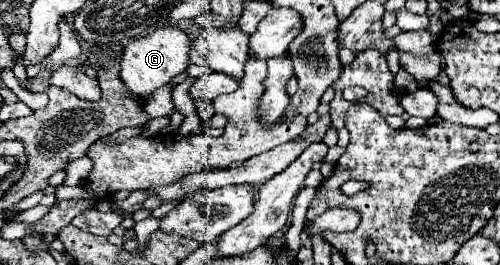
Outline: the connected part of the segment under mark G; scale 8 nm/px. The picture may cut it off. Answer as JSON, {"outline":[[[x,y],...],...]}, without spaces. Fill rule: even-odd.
{"outline":[[[166,25],[156,31],[152,31],[146,37],[138,37],[130,41],[122,51],[122,63],[120,63],[120,77],[130,87],[130,91],[138,97],[148,97],[158,87],[170,83],[176,75],[184,73],[190,65],[190,49],[192,39],[190,35],[180,29],[178,25]]]}

